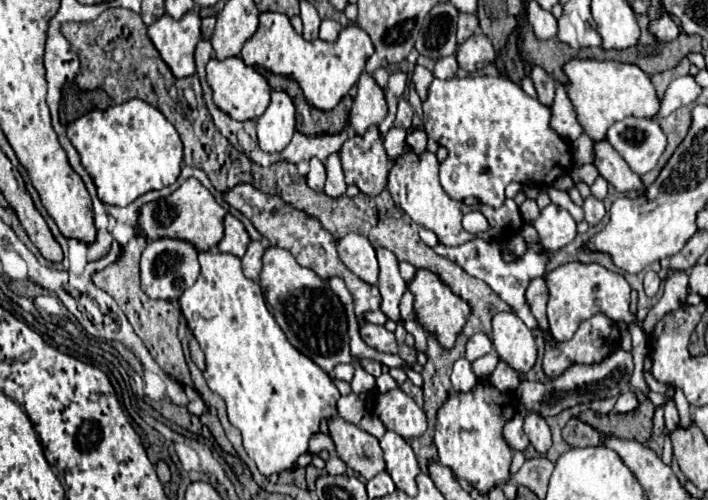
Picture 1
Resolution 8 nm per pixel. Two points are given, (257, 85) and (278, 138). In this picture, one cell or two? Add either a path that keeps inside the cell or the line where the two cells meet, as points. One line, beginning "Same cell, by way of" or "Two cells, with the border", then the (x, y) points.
Two cells, with the border (253, 122), (258, 117), (260, 117), (260, 115), (263, 115), (264, 111), (266, 111), (266, 109), (268, 108), (268, 105), (271, 101), (271, 90)

